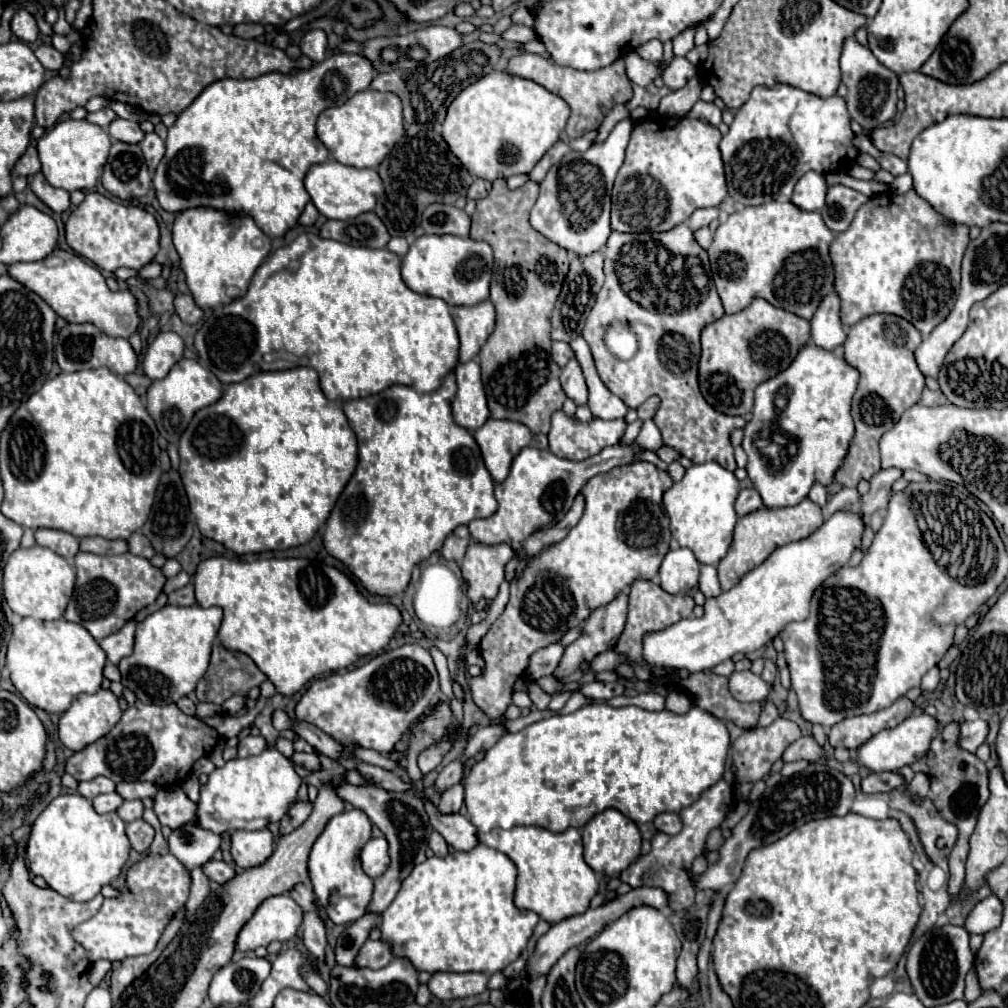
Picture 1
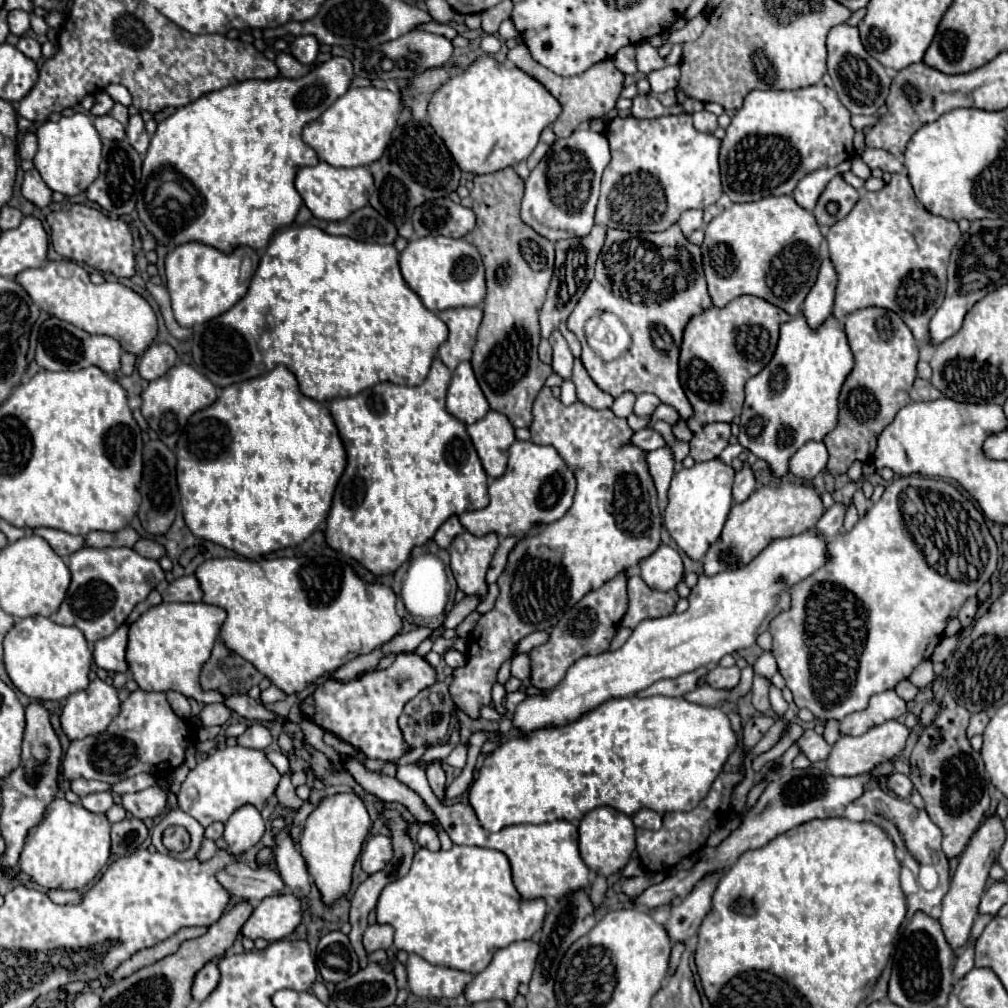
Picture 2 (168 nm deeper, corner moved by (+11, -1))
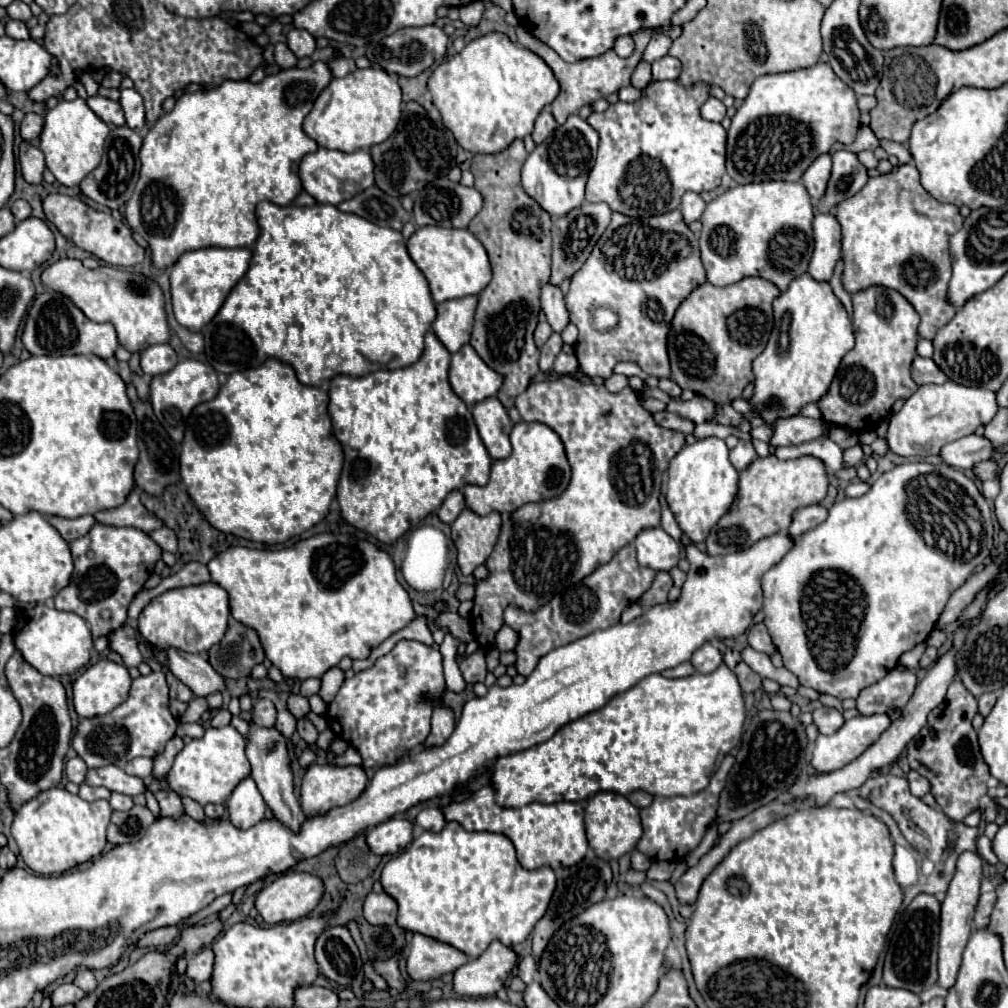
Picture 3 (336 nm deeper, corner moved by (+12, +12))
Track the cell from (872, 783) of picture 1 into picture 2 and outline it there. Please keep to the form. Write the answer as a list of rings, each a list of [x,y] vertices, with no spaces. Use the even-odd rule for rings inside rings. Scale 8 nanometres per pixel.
[[[898,772],[890,774],[890,778],[888,778],[888,788],[894,790],[900,798],[906,798],[906,800],[908,800],[908,798],[912,796],[912,792],[914,792],[912,780],[910,780],[908,776],[904,776],[904,774],[898,774]]]

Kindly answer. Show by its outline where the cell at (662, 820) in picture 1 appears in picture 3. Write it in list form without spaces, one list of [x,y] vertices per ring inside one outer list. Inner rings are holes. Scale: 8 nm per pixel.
[[[633,791],[629,795],[629,801],[637,807],[637,809],[643,809],[643,807],[649,807],[653,803],[653,795],[645,793],[645,791]]]

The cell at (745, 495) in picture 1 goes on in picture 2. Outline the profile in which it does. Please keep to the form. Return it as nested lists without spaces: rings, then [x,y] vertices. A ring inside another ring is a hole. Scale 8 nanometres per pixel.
[[[746,462],[744,468],[736,472],[736,480],[734,480],[734,488],[732,488],[734,502],[744,502],[754,490],[756,490],[756,478],[754,478],[750,464]]]

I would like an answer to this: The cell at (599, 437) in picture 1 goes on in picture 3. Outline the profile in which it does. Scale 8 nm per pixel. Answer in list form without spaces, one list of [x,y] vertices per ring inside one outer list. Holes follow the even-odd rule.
[[[563,377],[559,381],[531,383],[527,391],[517,397],[515,407],[519,409],[523,421],[539,421],[561,437],[573,475],[569,487],[559,497],[541,503],[527,503],[513,511],[503,523],[499,541],[485,563],[491,575],[475,583],[475,607],[469,621],[473,633],[477,635],[479,649],[459,663],[459,669],[467,683],[485,681],[485,649],[495,643],[497,631],[505,625],[503,611],[509,605],[517,605],[517,609],[527,613],[541,609],[541,605],[547,605],[555,593],[565,591],[573,583],[593,573],[593,569],[599,565],[609,563],[615,553],[621,547],[633,543],[633,539],[643,529],[659,525],[661,509],[657,499],[661,493],[661,471],[667,469],[671,457],[675,457],[677,451],[685,445],[683,433],[669,431],[653,423],[651,413],[641,407],[639,397],[631,387],[623,389],[621,393],[609,393],[603,385],[583,385],[577,379]],[[633,443],[645,445],[651,453],[621,453]]]

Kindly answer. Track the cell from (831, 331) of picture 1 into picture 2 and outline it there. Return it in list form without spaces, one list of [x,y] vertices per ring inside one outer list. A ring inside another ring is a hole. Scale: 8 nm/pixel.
[[[824,258],[818,278],[802,304],[802,314],[806,314],[806,320],[810,322],[810,326],[820,326],[832,314],[836,282],[838,278],[836,278],[834,266],[830,258]]]

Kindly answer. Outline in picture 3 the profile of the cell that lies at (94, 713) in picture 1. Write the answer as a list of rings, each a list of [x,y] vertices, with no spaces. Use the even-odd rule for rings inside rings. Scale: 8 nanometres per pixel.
[[[113,661],[89,665],[73,683],[73,705],[79,717],[97,717],[113,711],[127,699],[131,677]]]

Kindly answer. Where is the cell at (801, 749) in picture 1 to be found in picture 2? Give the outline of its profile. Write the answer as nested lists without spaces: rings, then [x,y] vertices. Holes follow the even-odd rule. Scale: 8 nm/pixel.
[[[806,730],[804,736],[798,740],[802,752],[810,758],[810,762],[826,760],[830,754],[830,744],[824,740],[822,734],[816,734],[814,730]]]

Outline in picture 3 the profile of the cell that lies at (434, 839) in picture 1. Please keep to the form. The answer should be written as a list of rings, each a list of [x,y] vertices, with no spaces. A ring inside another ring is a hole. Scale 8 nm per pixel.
[[[425,807],[425,809],[419,811],[415,823],[417,823],[421,829],[425,829],[425,831],[437,833],[437,831],[441,831],[441,829],[445,827],[445,817],[443,817],[441,809],[437,809],[437,807]]]

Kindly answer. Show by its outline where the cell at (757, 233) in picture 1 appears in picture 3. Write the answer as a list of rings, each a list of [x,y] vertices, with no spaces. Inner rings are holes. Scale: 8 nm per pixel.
[[[767,181],[753,185],[737,185],[711,203],[707,203],[701,223],[703,231],[699,237],[701,259],[707,271],[707,281],[717,287],[733,285],[745,277],[761,277],[779,287],[779,291],[789,289],[789,281],[793,277],[801,277],[807,273],[809,259],[813,255],[813,205],[811,197],[803,183],[787,183],[787,181]]]

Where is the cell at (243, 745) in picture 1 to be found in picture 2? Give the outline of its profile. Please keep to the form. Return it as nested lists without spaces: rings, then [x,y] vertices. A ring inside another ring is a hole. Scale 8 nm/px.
[[[254,722],[248,726],[248,730],[238,736],[238,744],[244,746],[244,748],[254,748],[254,750],[264,750],[268,748],[272,742],[272,736],[270,736],[270,730],[260,724],[260,722]]]

